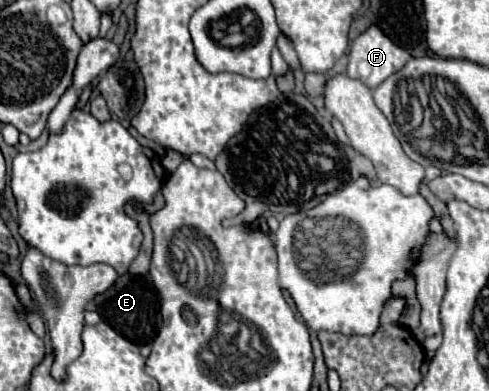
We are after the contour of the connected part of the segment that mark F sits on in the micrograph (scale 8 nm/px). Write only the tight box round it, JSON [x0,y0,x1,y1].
[346,25,412,89]

